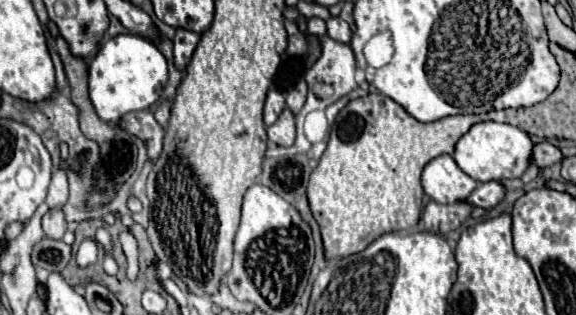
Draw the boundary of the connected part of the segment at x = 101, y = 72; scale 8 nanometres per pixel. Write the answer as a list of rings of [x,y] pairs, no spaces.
[[[135,34],[109,38],[89,64],[89,96],[97,116],[115,124],[123,114],[151,108],[167,82],[167,60],[149,40]]]

